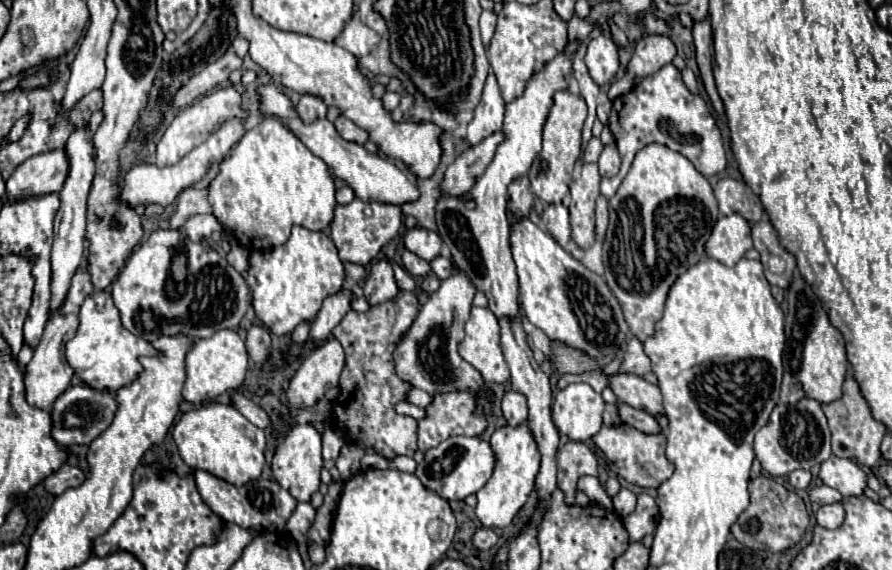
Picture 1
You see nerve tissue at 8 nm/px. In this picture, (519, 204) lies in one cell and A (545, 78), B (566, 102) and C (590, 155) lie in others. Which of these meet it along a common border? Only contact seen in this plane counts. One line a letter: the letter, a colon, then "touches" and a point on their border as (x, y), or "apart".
A: touches (508, 188)
B: touches (530, 185)
C: apart

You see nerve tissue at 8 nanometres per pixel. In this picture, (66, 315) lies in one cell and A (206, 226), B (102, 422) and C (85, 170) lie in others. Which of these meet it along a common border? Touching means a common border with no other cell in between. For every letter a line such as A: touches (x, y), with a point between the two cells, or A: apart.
A: apart
B: touches (57, 397)
C: touches (69, 289)

